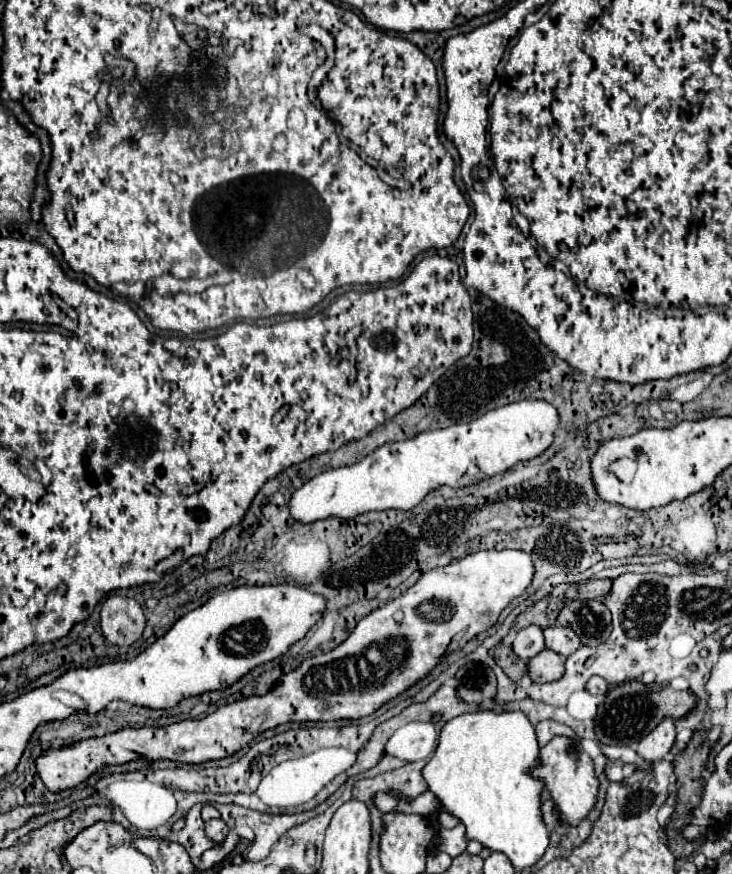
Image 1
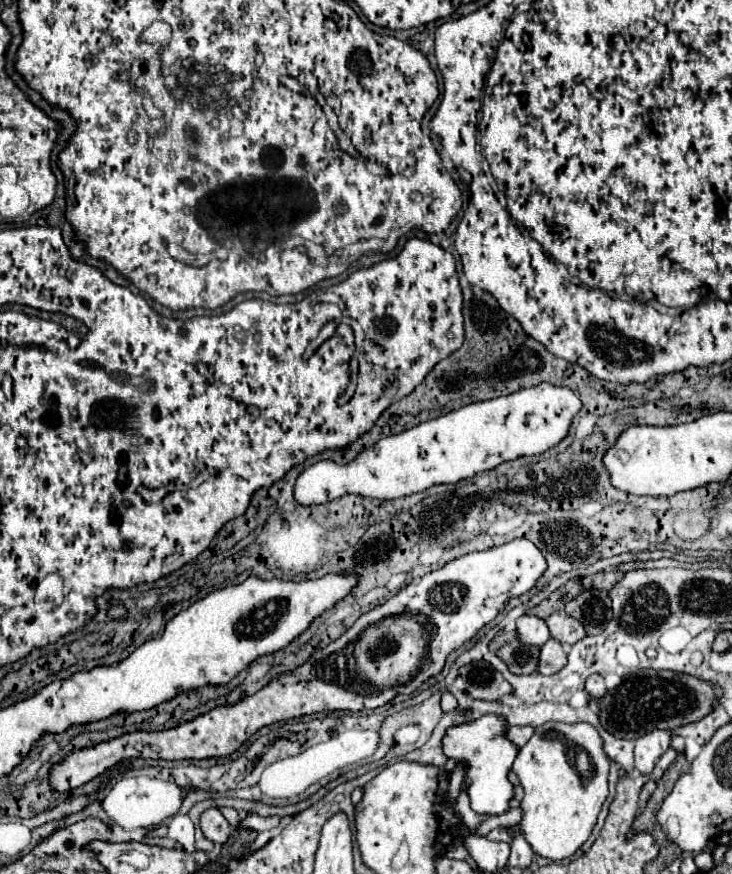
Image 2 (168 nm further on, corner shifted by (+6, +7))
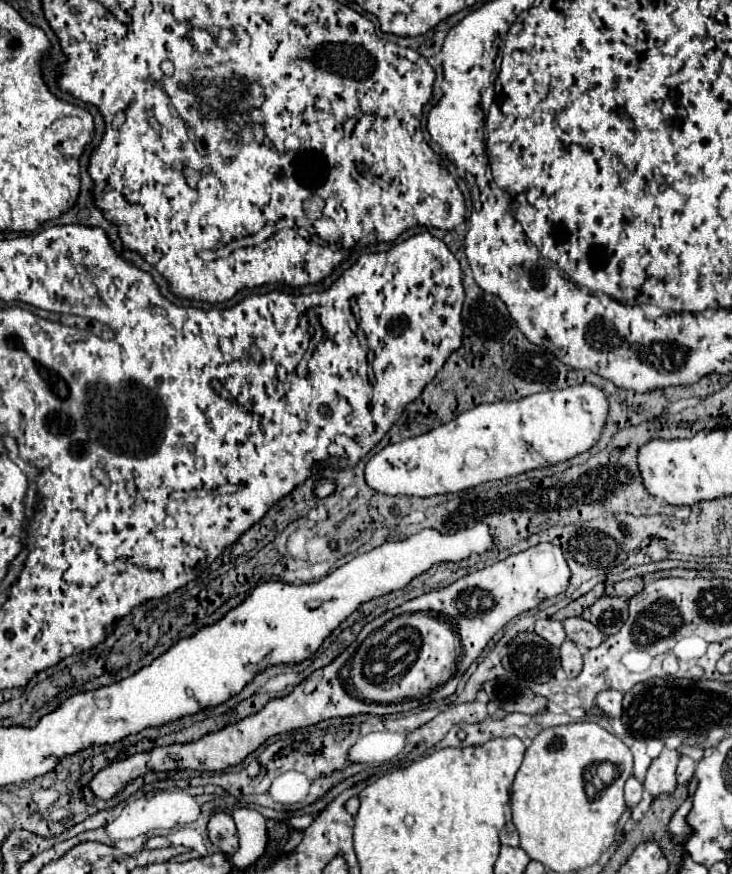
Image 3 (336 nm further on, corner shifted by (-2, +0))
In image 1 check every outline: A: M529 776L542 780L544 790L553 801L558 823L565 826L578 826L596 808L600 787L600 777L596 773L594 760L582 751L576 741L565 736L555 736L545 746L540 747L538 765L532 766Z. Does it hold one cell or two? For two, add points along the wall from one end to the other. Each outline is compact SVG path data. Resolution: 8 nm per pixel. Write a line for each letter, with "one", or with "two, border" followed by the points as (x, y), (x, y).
A: one

